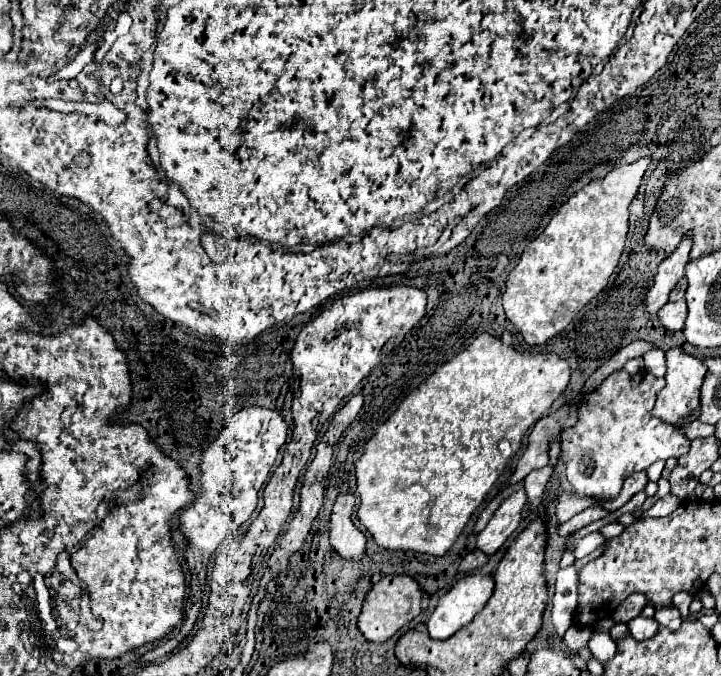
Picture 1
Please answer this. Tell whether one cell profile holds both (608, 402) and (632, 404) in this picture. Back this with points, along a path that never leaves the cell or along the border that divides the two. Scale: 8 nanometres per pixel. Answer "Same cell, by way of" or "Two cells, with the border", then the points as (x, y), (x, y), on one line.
Same cell, by way of (618, 406)

